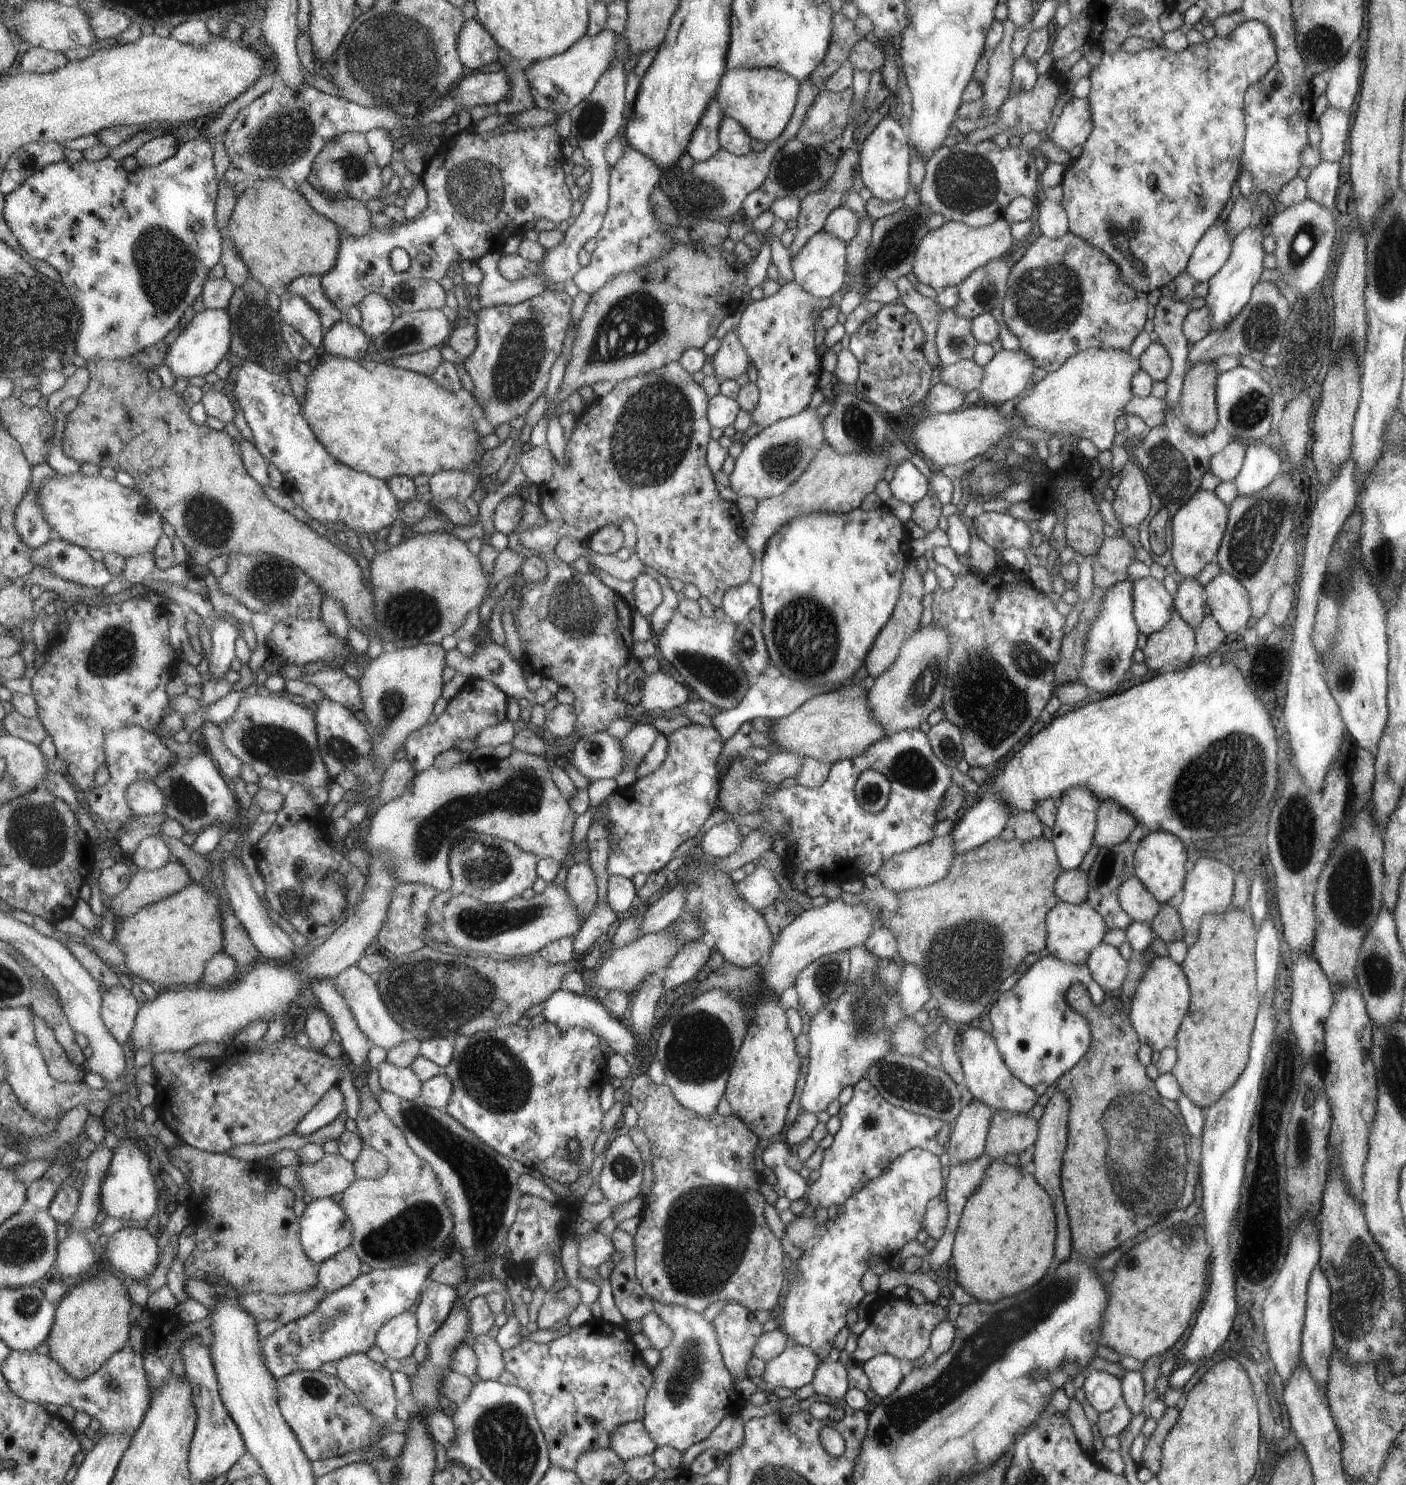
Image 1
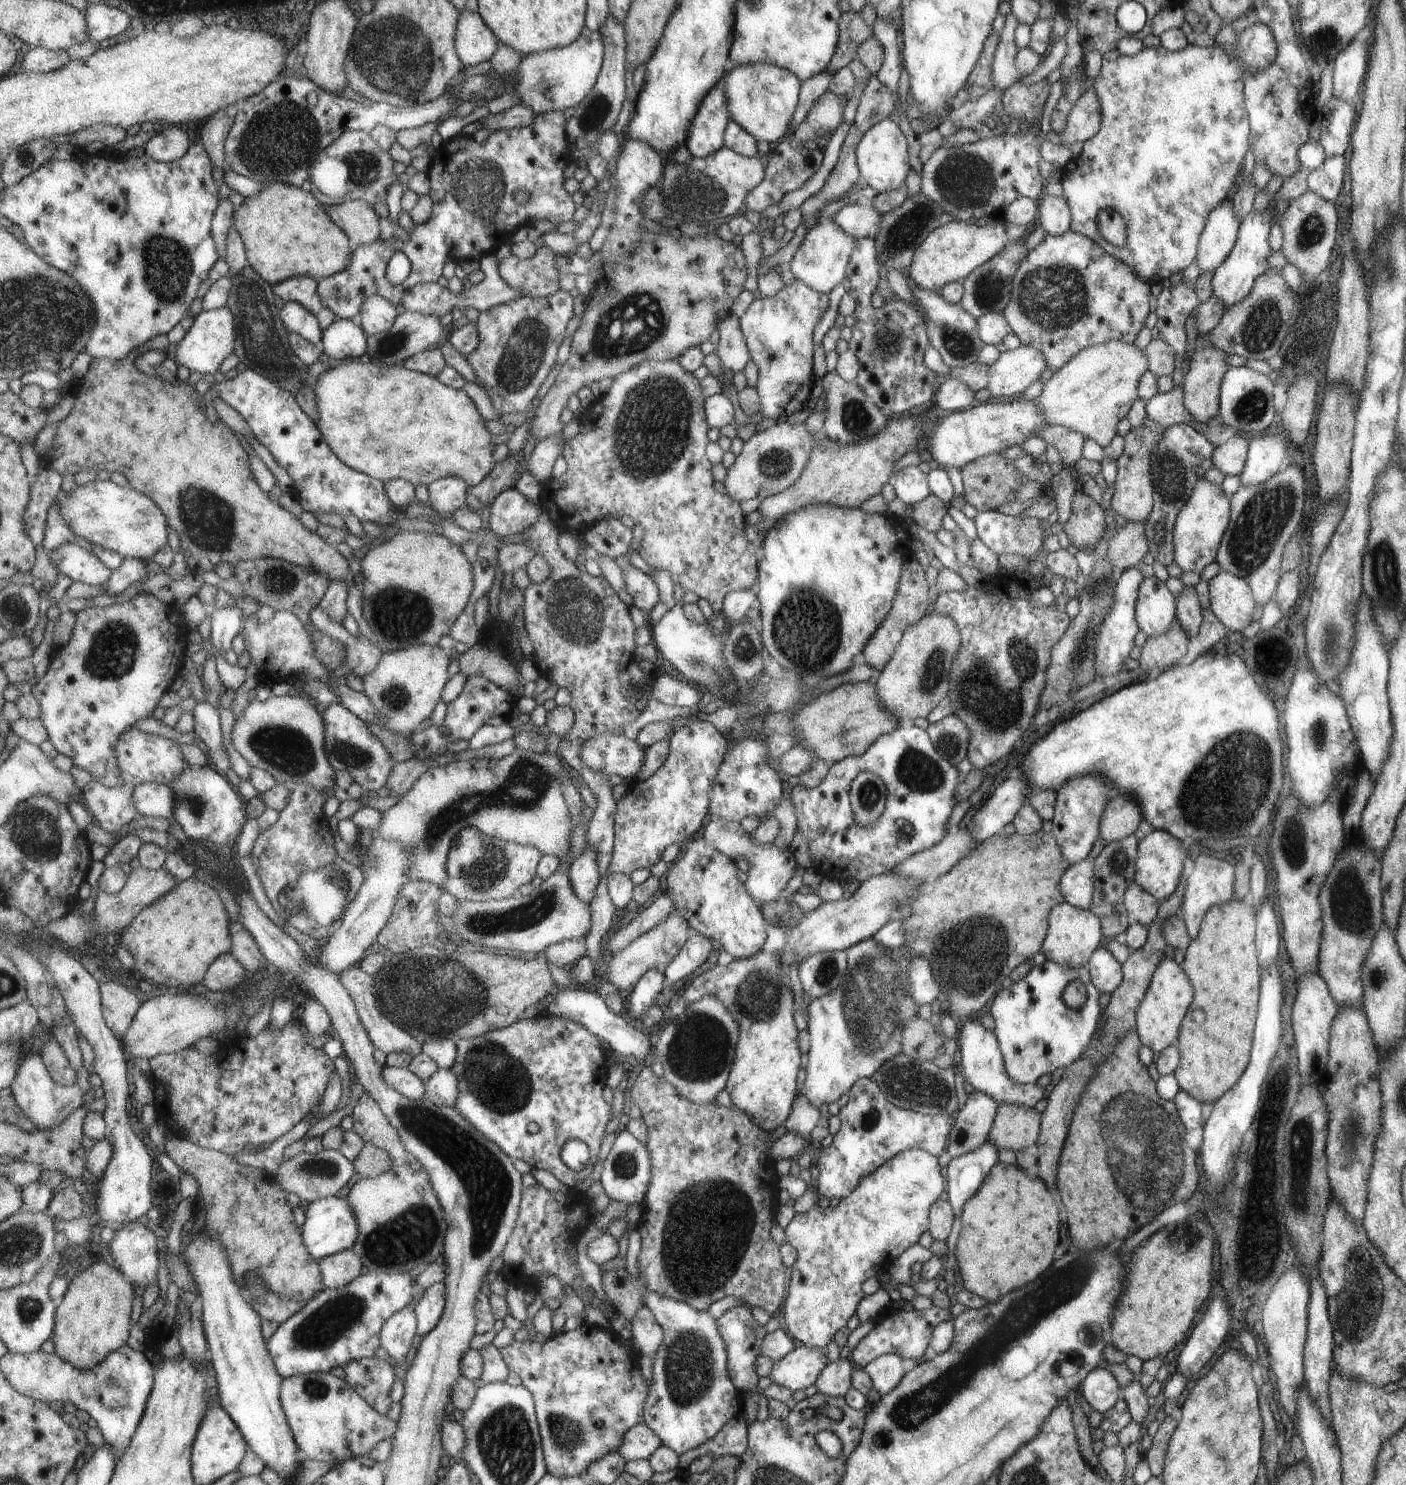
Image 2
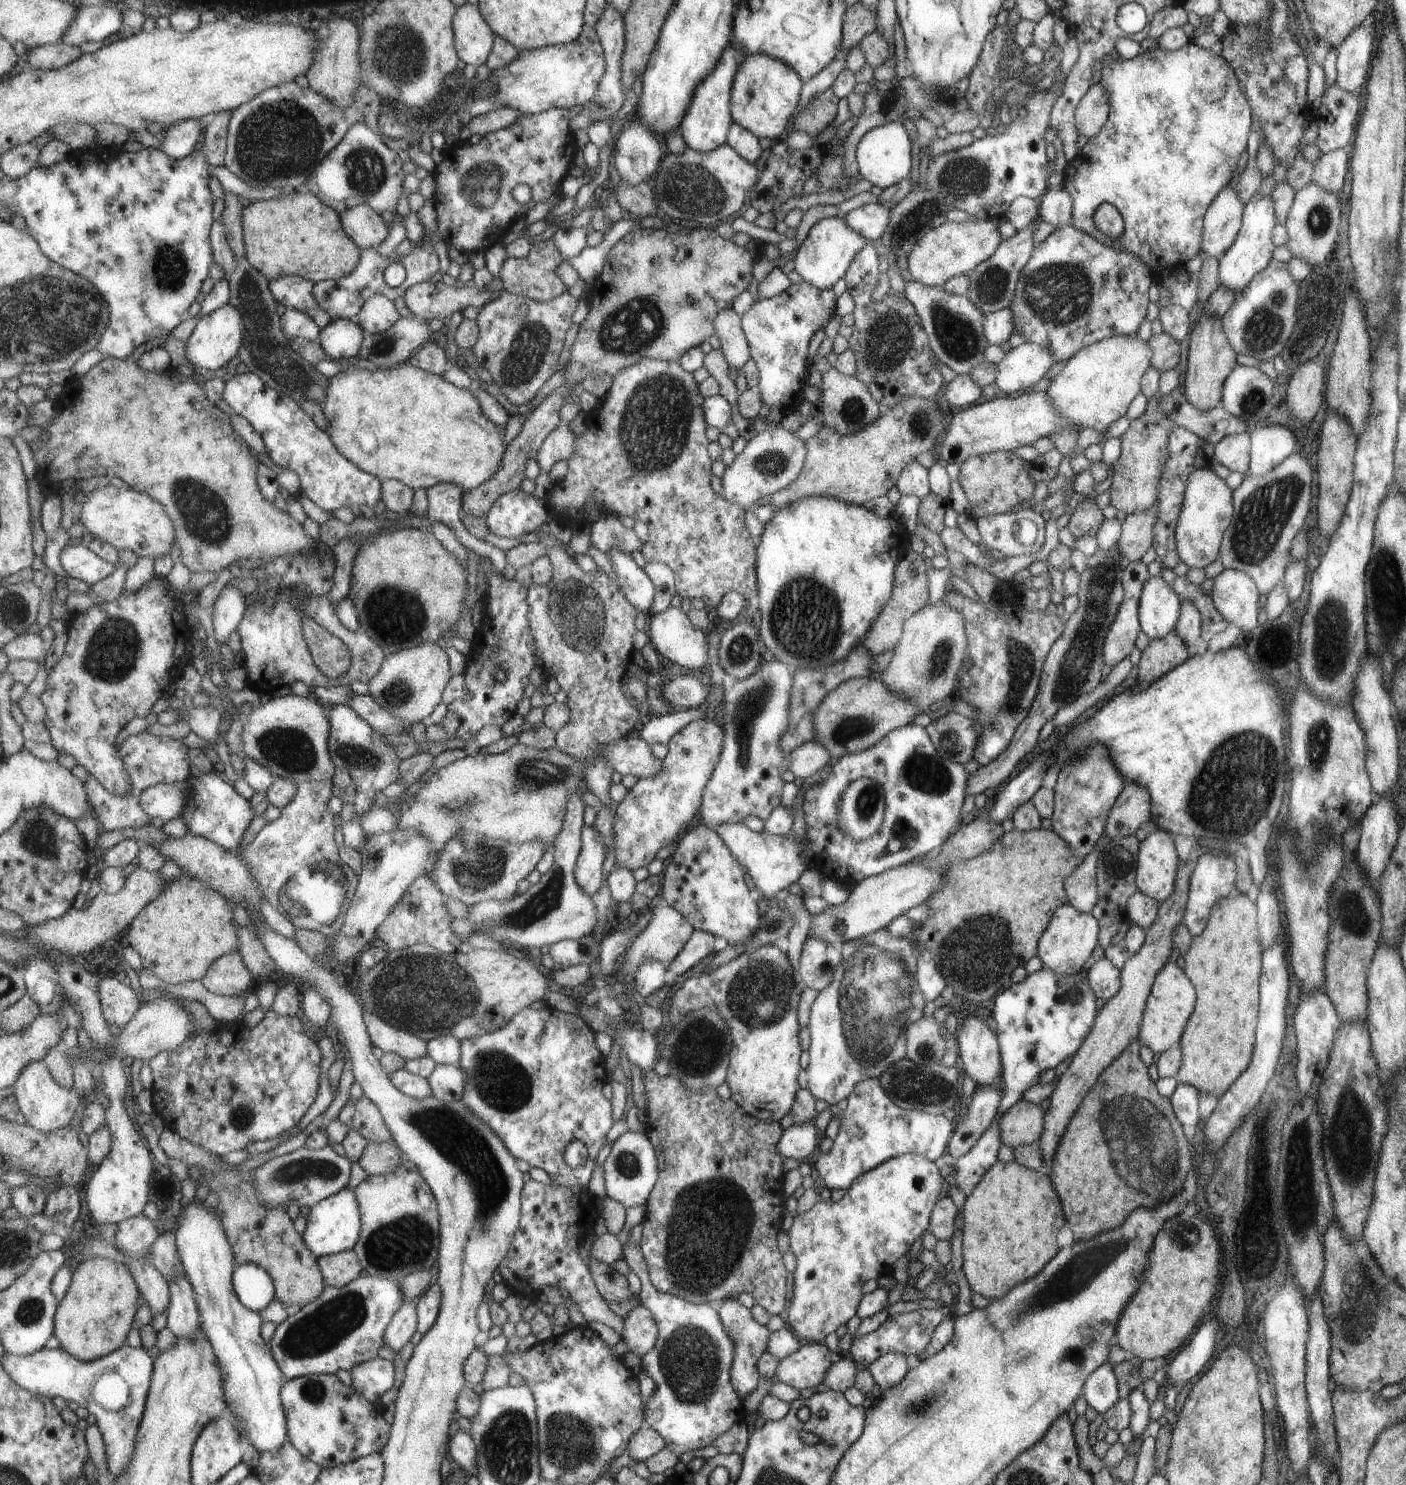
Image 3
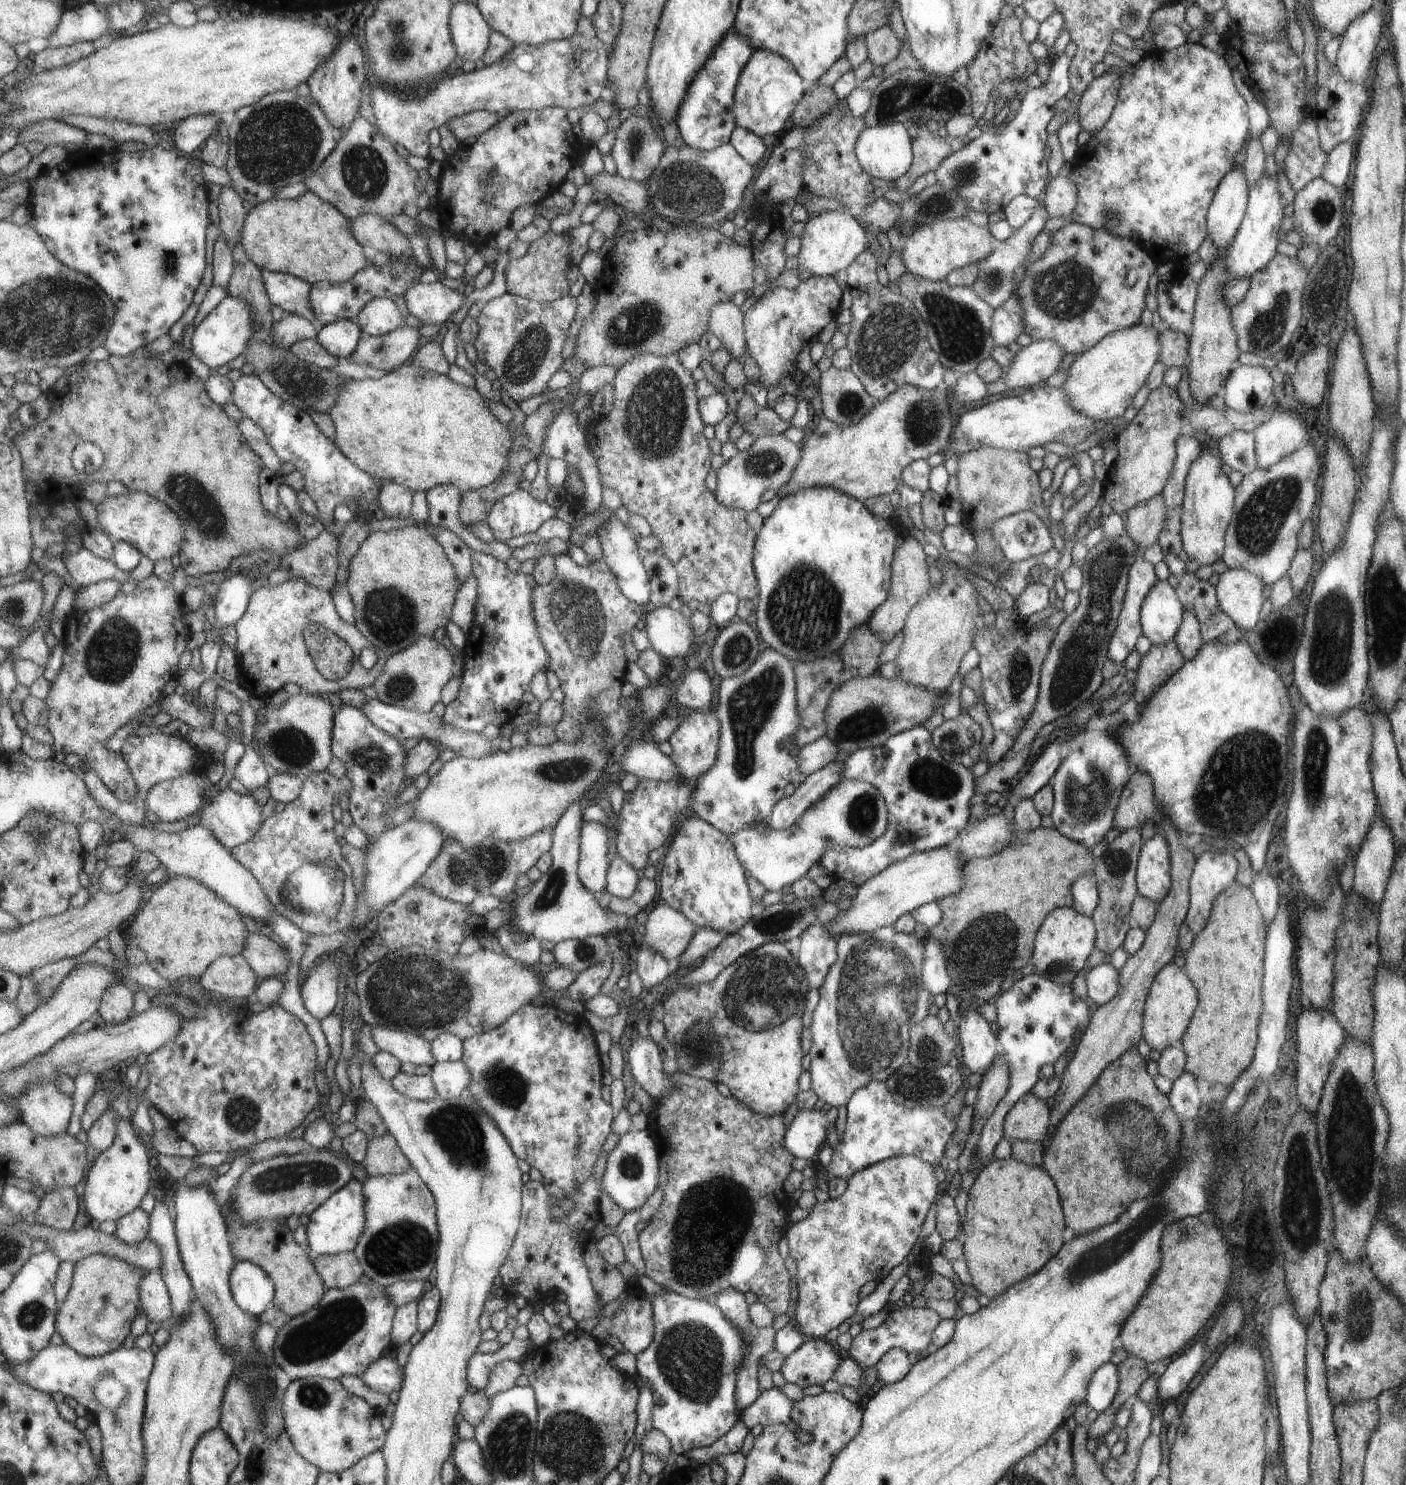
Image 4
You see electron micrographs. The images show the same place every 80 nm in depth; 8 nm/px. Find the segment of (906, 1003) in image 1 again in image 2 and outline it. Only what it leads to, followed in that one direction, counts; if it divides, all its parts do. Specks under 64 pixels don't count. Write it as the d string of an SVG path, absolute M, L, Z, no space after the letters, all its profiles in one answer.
M922 956L912 957L908 975L910 995L914 1003L931 1003L933 998L939 996L938 982L934 977L929 960Z

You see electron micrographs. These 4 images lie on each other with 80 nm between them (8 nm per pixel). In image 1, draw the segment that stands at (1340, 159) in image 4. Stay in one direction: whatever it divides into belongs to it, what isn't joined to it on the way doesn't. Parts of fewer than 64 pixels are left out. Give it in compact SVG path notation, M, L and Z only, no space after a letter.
M1321 161L1305 172L1306 196L1317 204L1331 208L1335 204L1337 184L1339 184L1338 161Z

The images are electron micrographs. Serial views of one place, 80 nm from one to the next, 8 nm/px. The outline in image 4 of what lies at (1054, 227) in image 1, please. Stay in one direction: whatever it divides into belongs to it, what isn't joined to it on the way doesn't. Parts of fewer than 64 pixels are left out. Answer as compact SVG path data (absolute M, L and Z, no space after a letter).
M1063 163L1055 177L1049 179L1041 196L1051 217L1069 217L1076 205L1076 184L1072 181L1070 163Z

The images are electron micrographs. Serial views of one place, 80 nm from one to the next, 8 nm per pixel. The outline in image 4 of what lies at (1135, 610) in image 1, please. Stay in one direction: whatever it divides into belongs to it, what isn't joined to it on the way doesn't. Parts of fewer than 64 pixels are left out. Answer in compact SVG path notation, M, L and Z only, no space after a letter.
M1157 581L1140 608L1140 623L1145 638L1153 645L1173 641L1184 611L1176 591L1167 581Z

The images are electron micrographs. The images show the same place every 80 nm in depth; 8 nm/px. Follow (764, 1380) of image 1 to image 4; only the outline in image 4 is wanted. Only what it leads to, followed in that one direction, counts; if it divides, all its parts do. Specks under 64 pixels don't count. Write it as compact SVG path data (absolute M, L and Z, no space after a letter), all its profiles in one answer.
M806 1338L797 1350L784 1357L779 1371L787 1383L802 1389L812 1384L821 1386L832 1378L839 1366L839 1358L825 1338Z

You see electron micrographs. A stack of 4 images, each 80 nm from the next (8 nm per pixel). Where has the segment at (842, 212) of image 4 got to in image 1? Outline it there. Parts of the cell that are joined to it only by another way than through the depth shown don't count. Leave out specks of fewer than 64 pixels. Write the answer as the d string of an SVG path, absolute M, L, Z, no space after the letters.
M823 229L814 232L807 239L807 242L790 257L790 268L794 281L818 299L821 297L829 298L835 292L844 289L846 263L846 242L839 240L836 236Z

